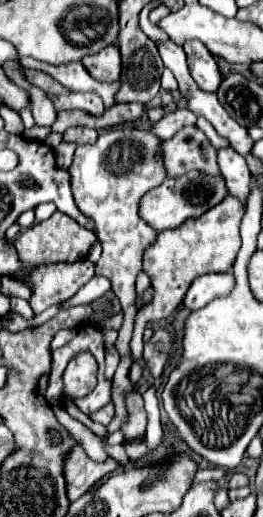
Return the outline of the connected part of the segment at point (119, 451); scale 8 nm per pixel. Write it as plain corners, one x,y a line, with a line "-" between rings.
102,437
102,441
105,452
113,459
116,459
121,467
131,462
122,445
109,446
106,437

